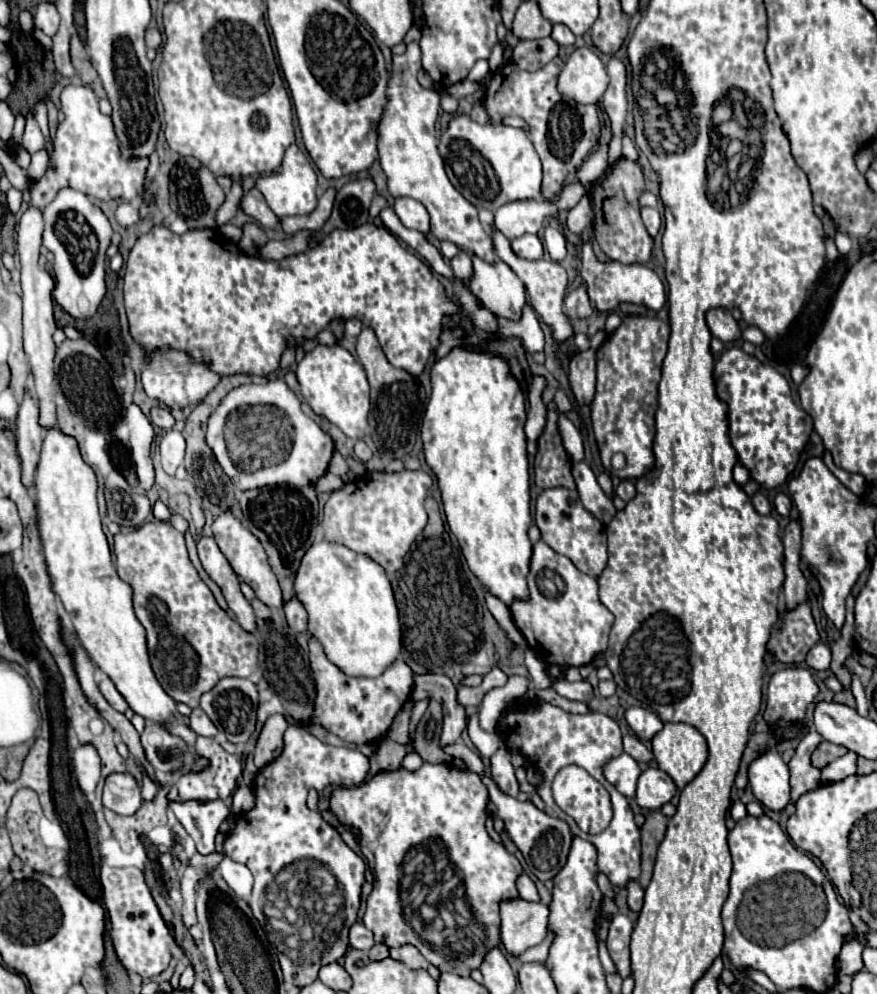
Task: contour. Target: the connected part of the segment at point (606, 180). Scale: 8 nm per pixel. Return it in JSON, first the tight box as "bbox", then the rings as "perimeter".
{"bbox":[590,156,654,264],"perimeter":[[[620,156],[618,162],[608,172],[604,172],[604,176],[594,182],[590,190],[594,238],[608,258],[618,260],[622,264],[646,264],[652,258],[654,240],[646,232],[646,226],[640,216],[640,196],[644,190],[646,184],[640,166],[624,156]]]}

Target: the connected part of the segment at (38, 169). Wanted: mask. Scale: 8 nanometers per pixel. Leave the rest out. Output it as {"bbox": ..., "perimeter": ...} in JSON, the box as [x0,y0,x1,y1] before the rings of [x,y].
{"bbox":[26,150,48,178],"perimeter":[[[40,150],[40,152],[32,154],[32,162],[26,170],[28,178],[40,178],[46,172],[46,164],[48,164],[48,152],[46,150]]]}

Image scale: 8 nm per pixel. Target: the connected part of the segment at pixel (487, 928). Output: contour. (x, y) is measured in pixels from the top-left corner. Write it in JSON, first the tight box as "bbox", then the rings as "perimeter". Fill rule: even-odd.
{"bbox":[330,764,522,976],"perimeter":[[[424,764],[420,770],[416,772],[408,772],[406,768],[400,768],[396,772],[382,772],[378,776],[374,776],[370,782],[364,782],[356,788],[338,788],[332,792],[330,798],[330,810],[338,816],[338,820],[342,824],[352,824],[360,830],[362,840],[360,840],[360,850],[364,854],[364,858],[368,860],[368,866],[374,874],[374,890],[368,896],[368,908],[364,914],[364,924],[366,928],[372,930],[374,940],[382,942],[386,946],[402,946],[402,944],[414,944],[424,958],[438,966],[440,972],[454,972],[460,976],[470,976],[470,970],[478,968],[482,964],[484,954],[498,946],[500,942],[500,914],[498,914],[498,902],[504,898],[514,898],[518,896],[516,892],[516,878],[522,874],[522,866],[520,862],[508,854],[504,850],[502,844],[494,842],[486,828],[486,802],[488,802],[488,792],[484,788],[484,784],[480,782],[480,778],[468,770],[458,770],[452,764]],[[428,840],[438,840],[446,846],[448,850],[448,858],[454,864],[454,868],[458,870],[458,874],[462,876],[464,888],[466,888],[466,898],[468,904],[472,908],[472,914],[476,916],[476,920],[482,924],[482,932],[486,934],[486,942],[478,948],[468,948],[466,952],[460,952],[456,956],[446,956],[440,950],[434,950],[430,942],[422,940],[404,920],[402,914],[402,902],[400,902],[400,880],[402,880],[402,862],[404,856],[408,854],[410,848],[426,844]]]}

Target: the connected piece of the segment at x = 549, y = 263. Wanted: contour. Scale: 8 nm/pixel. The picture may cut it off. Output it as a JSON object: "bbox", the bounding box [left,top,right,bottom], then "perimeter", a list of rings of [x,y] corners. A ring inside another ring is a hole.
{"bbox":[490,228,572,340],"perimeter":[[[492,228],[490,236],[492,236],[492,244],[494,244],[494,250],[496,250],[496,256],[500,260],[504,260],[520,276],[520,280],[526,284],[526,290],[530,294],[530,304],[542,316],[542,320],[552,328],[554,340],[566,340],[572,334],[572,326],[570,326],[566,314],[562,314],[562,300],[564,300],[564,294],[566,294],[566,286],[568,286],[568,276],[566,276],[566,270],[562,268],[562,264],[556,262],[556,260],[548,260],[548,258],[522,260],[520,256],[516,256],[512,252],[510,240],[506,240],[506,236],[502,236],[502,232]]]}

